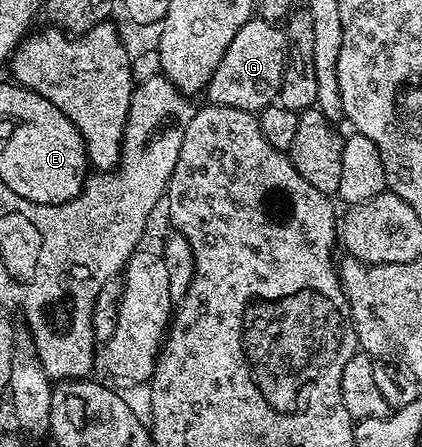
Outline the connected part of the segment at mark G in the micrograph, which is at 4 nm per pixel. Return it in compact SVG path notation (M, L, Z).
M249 26L243 28L228 47L219 72L210 86L211 99L218 104L259 114L273 107L284 87L284 70L290 55L290 41L280 26Z

